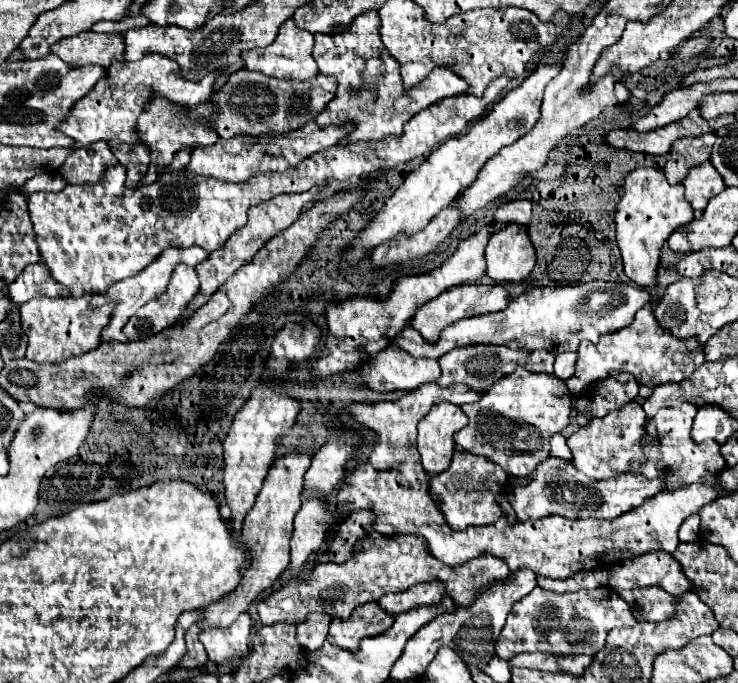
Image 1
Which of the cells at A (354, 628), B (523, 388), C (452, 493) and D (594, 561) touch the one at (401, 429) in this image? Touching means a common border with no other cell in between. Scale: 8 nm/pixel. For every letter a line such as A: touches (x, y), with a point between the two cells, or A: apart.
A: apart
B: touches (472, 402)
C: apart
D: touches (384, 469)

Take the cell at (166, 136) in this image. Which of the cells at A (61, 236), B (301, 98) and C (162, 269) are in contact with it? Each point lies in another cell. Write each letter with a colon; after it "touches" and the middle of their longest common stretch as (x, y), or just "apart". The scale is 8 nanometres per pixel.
A: touches (159, 174)
B: touches (210, 120)
C: apart

